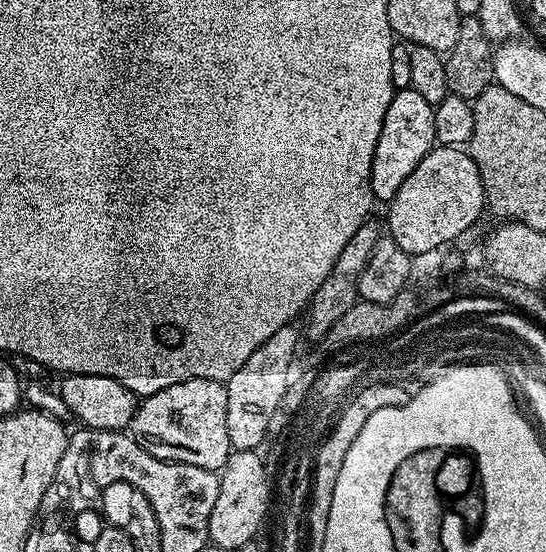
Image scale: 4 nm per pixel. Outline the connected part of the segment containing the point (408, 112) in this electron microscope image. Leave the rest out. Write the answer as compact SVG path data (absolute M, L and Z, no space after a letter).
M412 89L395 91L392 101L388 105L388 113L384 113L384 125L380 129L380 141L376 141L376 153L372 157L370 184L375 200L379 204L389 205L396 197L400 185L404 185L404 181L408 181L412 169L416 169L416 165L420 165L420 161L424 161L426 154L435 146L434 104L424 101L424 97L420 97L420 93L416 93Z

